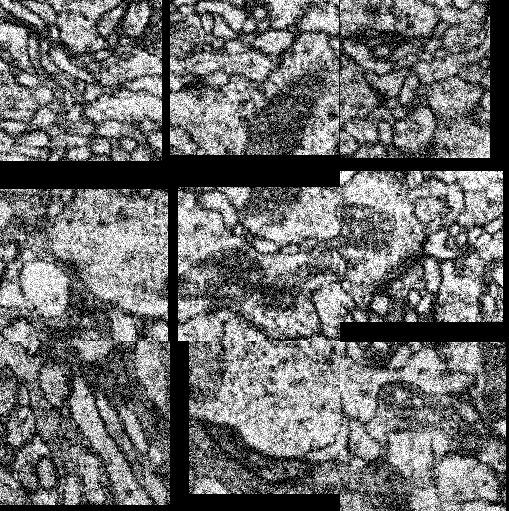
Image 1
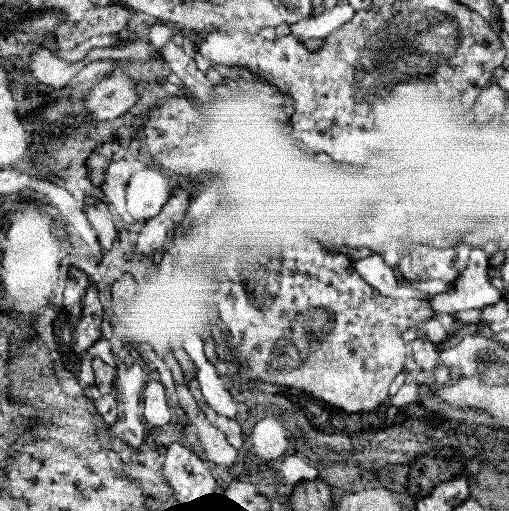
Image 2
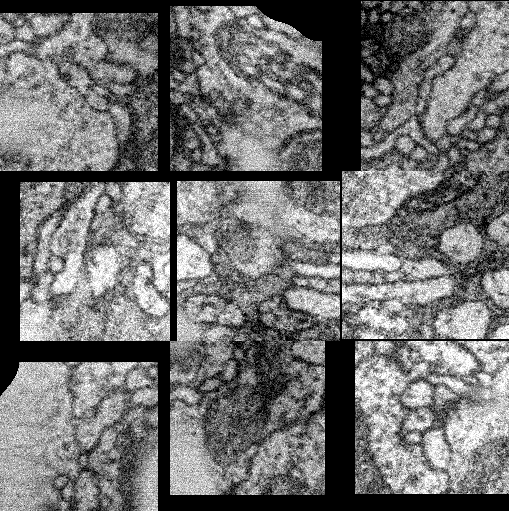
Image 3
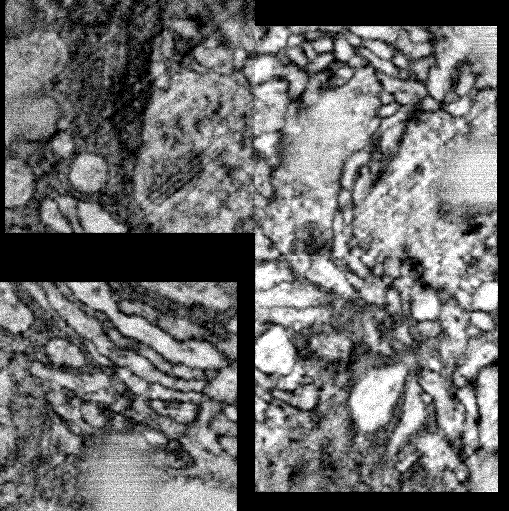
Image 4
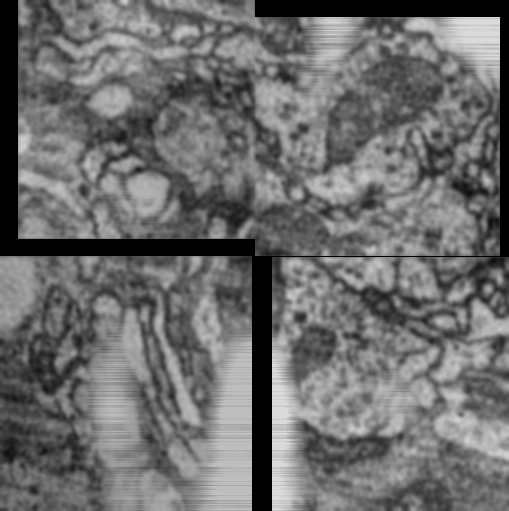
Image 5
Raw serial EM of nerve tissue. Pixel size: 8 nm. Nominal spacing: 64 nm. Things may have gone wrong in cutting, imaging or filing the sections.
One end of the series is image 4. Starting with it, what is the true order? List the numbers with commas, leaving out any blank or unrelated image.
4, 2, 5, 3, 1

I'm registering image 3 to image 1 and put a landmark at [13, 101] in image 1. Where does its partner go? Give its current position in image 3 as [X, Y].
[39, 212]

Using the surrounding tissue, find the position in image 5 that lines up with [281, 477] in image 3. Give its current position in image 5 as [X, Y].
[276, 284]

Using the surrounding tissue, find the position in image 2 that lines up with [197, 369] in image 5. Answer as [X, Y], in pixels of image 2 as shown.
[219, 350]

